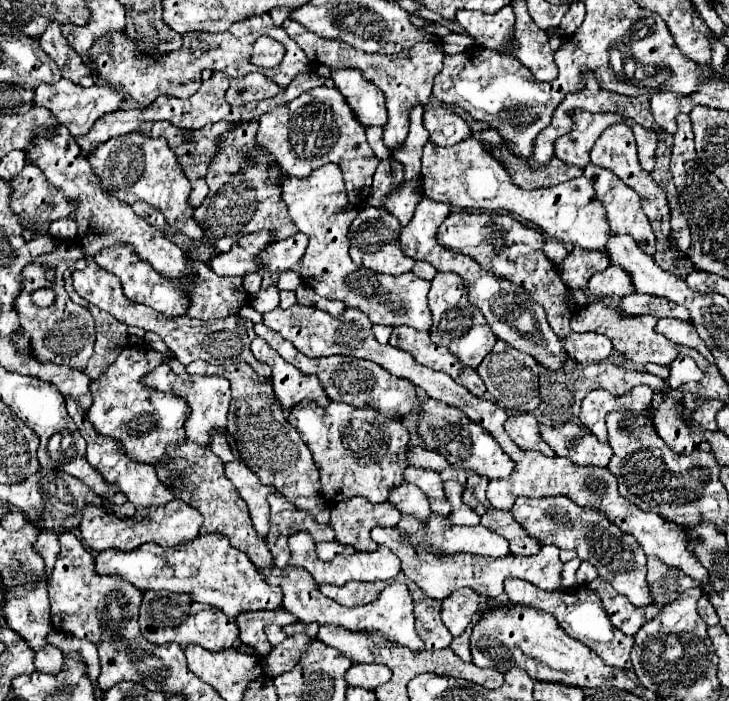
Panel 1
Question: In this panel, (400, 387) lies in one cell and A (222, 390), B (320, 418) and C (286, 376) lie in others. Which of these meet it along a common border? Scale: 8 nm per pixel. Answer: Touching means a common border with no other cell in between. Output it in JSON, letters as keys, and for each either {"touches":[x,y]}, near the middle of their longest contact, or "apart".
{"A":"apart","B":{"touches":[366,407]},"C":{"touches":[295,367]}}

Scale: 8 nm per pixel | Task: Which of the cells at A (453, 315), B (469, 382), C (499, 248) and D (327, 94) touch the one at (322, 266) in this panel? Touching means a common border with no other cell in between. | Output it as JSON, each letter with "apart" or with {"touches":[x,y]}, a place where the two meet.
{"A":{"touches":[429,307]},"B":{"touches":[410,326]},"C":"apart","D":{"touches":[318,168]}}

